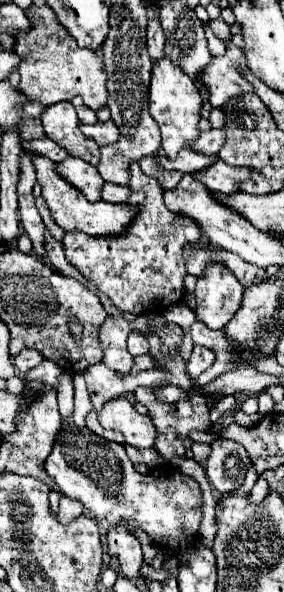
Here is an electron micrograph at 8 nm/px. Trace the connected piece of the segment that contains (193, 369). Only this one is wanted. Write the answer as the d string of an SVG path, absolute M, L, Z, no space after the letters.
M194 346L192 350L192 358L188 362L188 376L190 378L198 378L206 368L210 368L214 364L214 354L212 350L204 348L204 346Z

